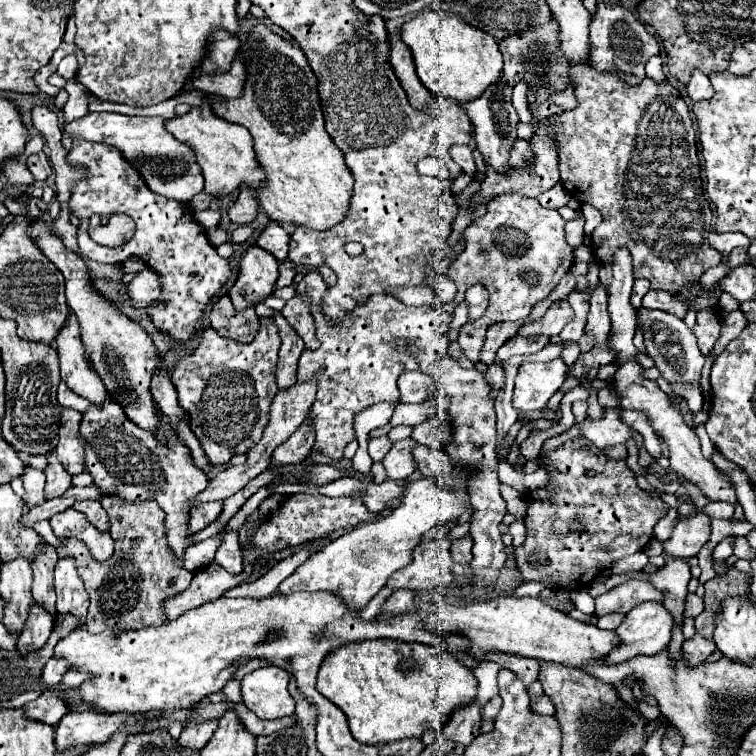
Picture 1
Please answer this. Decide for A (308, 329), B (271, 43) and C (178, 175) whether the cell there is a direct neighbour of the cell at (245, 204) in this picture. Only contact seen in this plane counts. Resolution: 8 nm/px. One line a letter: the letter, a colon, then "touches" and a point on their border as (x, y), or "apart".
A: apart
B: touches (256, 197)
C: apart

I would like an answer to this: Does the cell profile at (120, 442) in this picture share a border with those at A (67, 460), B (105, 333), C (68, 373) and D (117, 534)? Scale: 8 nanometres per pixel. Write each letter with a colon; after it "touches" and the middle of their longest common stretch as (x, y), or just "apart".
A: touches (83, 441)
B: touches (129, 417)
C: touches (100, 401)
D: touches (164, 519)

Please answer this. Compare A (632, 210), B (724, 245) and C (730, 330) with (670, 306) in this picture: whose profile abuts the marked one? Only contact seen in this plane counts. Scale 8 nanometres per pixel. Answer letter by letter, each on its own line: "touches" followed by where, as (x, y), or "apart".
A: touches (665, 291)
B: apart
C: apart

